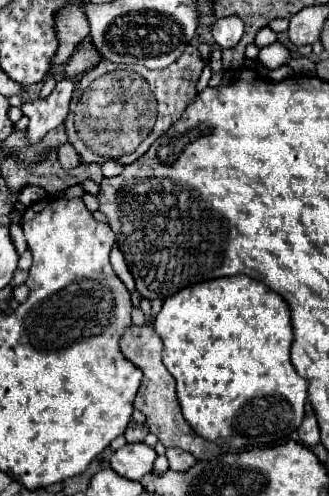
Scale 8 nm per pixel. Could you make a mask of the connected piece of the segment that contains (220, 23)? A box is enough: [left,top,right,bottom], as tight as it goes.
[213,17,244,49]

